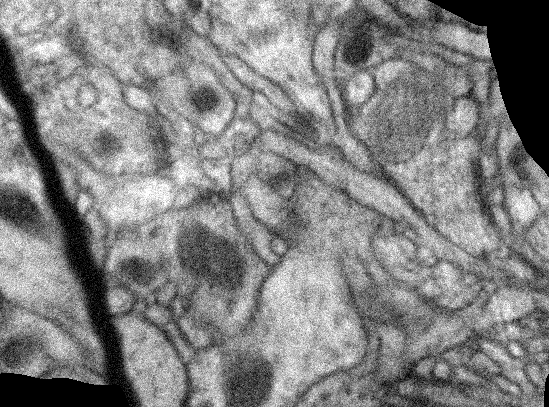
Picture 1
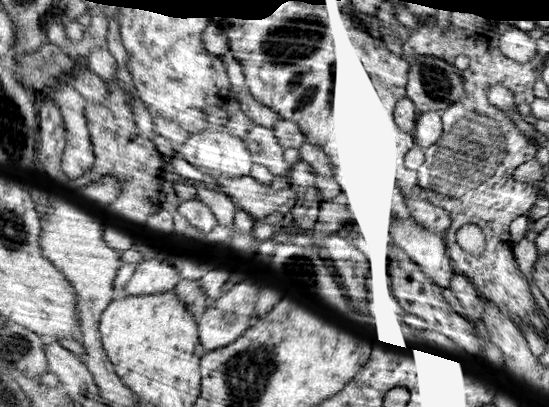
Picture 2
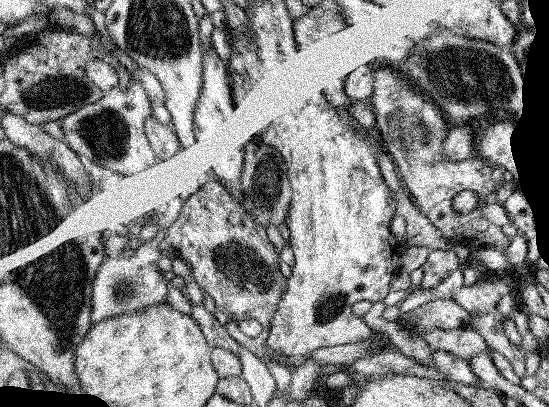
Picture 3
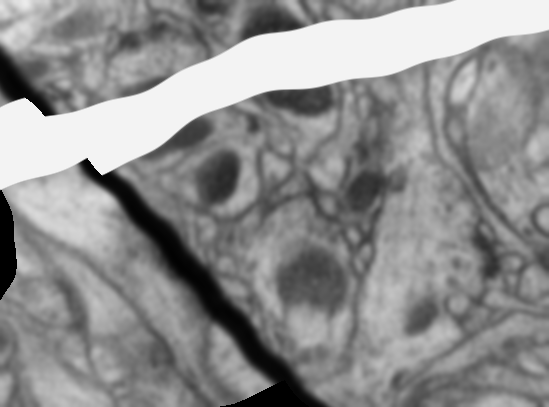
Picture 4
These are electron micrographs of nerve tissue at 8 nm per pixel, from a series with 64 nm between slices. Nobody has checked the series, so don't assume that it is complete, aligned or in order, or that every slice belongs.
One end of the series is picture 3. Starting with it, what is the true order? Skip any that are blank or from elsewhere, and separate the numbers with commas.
3, 4, 1, 2

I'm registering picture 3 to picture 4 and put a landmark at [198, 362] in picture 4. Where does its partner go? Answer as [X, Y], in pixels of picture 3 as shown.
[74, 380]

